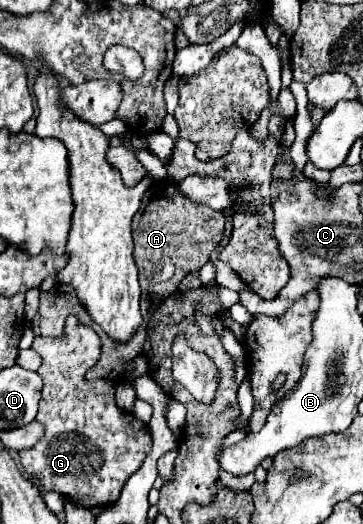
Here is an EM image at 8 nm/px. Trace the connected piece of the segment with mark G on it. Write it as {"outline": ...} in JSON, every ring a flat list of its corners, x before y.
{"outline":[[74,314,66,320,64,336,34,338,32,348,44,360,38,370,44,388,36,420,44,424,46,436,34,448,20,452,24,470,30,476,40,476,44,490,60,492,84,508,114,504,126,480,140,470,152,448,148,426,116,406,114,384,84,378,100,358,100,346,98,334,90,326,80,324]]}

